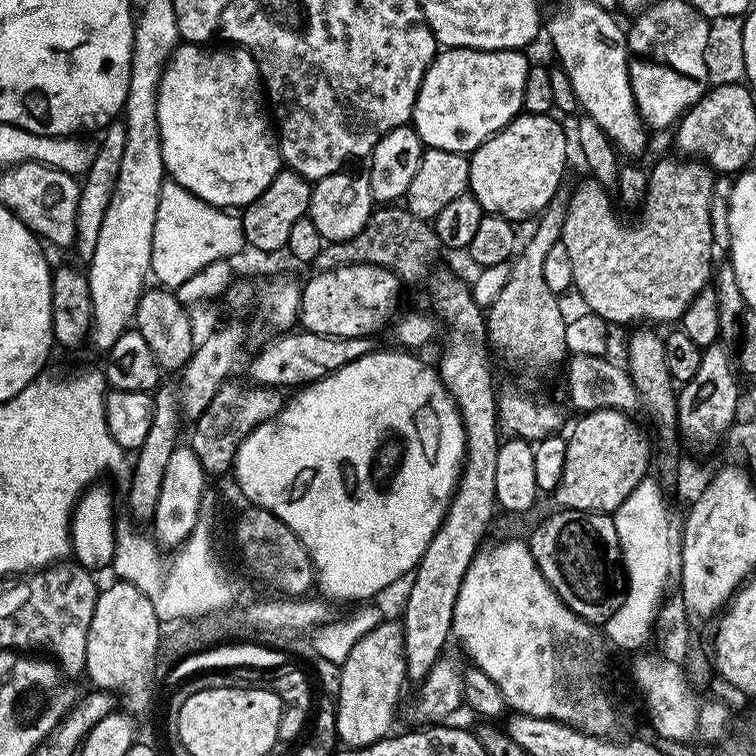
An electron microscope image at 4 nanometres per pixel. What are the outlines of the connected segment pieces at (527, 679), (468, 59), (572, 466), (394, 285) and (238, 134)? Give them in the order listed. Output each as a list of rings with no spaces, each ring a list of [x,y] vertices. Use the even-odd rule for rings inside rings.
[[[500,540],[481,547],[462,578],[458,602],[454,602],[452,636],[464,647],[471,663],[502,690],[505,705],[513,713],[534,718],[550,718],[591,736],[612,738],[620,728],[620,708],[612,697],[608,677],[609,645],[595,623],[574,614],[536,568],[532,549],[520,540]]]
[[[449,48],[441,51],[426,70],[414,102],[410,124],[420,140],[429,148],[471,154],[495,132],[501,132],[515,116],[521,115],[524,107],[522,94],[530,67],[530,60],[524,55],[523,51],[514,49]]]
[[[599,408],[596,412],[583,413],[579,419],[572,428],[572,436],[567,437],[566,462],[562,466],[562,478],[550,494],[553,504],[551,507],[556,510],[614,514],[618,506],[622,506],[622,502],[630,498],[630,490],[634,490],[634,486],[638,486],[649,475],[650,461],[654,456],[650,440],[644,437],[643,430],[632,421],[633,417],[627,412]]]
[[[348,264],[339,268],[317,271],[308,281],[303,281],[300,289],[300,315],[298,324],[303,331],[337,336],[338,338],[371,337],[379,328],[387,329],[397,315],[396,307],[400,304],[402,281],[390,269],[378,265]]]
[[[199,44],[176,45],[158,86],[158,130],[162,138],[164,171],[207,204],[225,210],[240,210],[254,202],[282,171],[278,136],[270,127],[260,71],[248,49],[220,46],[213,52]]]

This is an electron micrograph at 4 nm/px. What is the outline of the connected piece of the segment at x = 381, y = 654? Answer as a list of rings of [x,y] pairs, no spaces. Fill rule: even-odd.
[[[385,622],[374,626],[366,638],[362,638],[354,645],[354,650],[346,658],[346,662],[339,665],[340,693],[335,693],[336,706],[336,735],[344,748],[365,748],[374,742],[383,740],[393,731],[392,719],[396,716],[396,703],[400,700],[400,691],[408,680],[408,667],[404,661],[404,626],[403,623]]]

